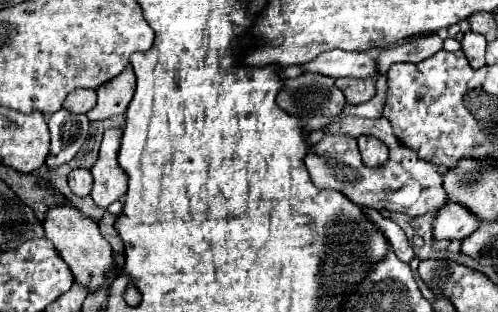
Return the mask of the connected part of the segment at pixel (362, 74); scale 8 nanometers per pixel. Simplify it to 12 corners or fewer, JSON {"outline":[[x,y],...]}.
{"outline":[[332,49],[304,65],[330,77],[376,79],[368,51]]}

